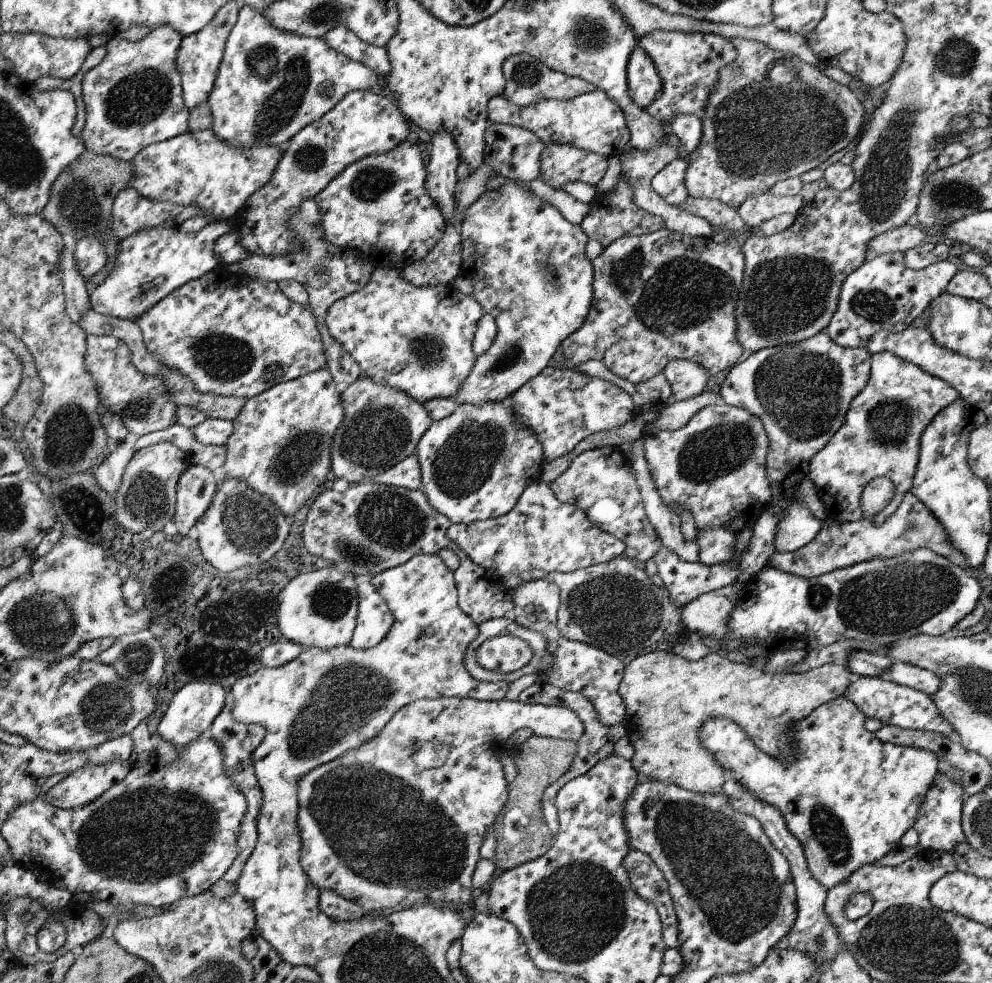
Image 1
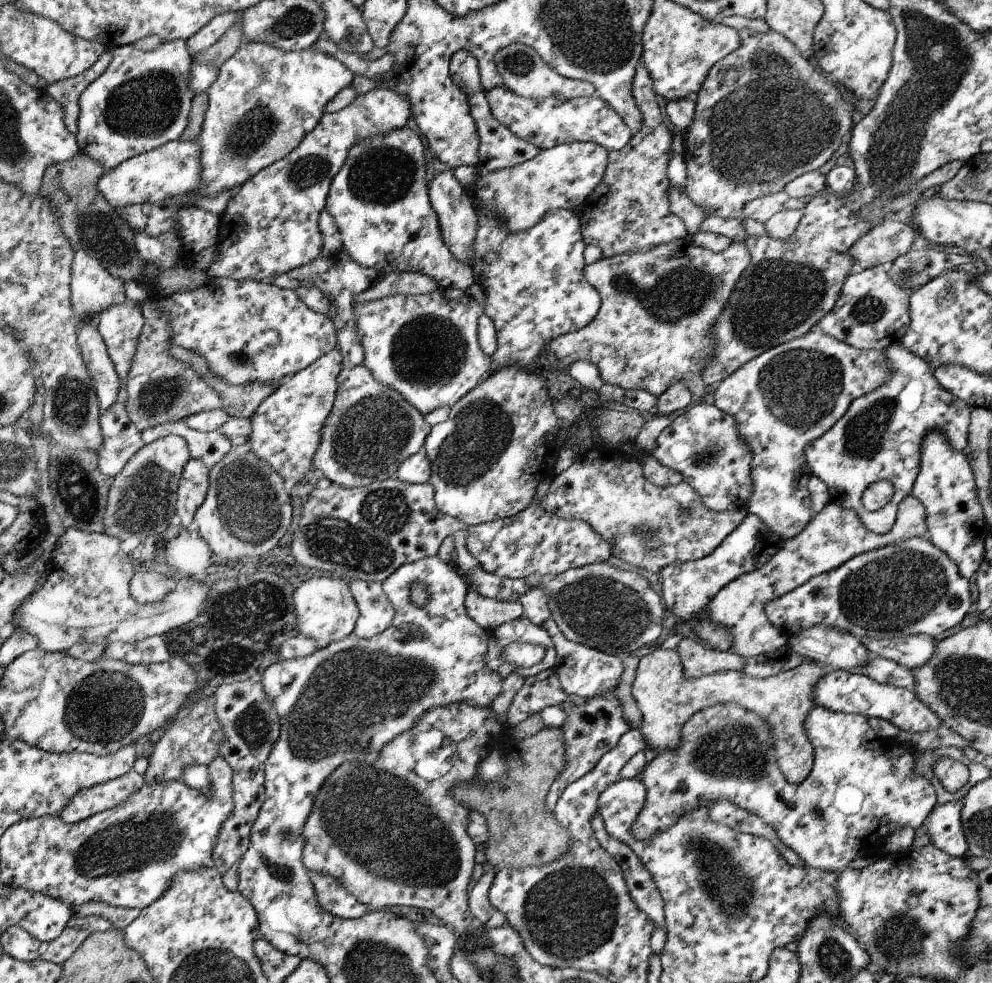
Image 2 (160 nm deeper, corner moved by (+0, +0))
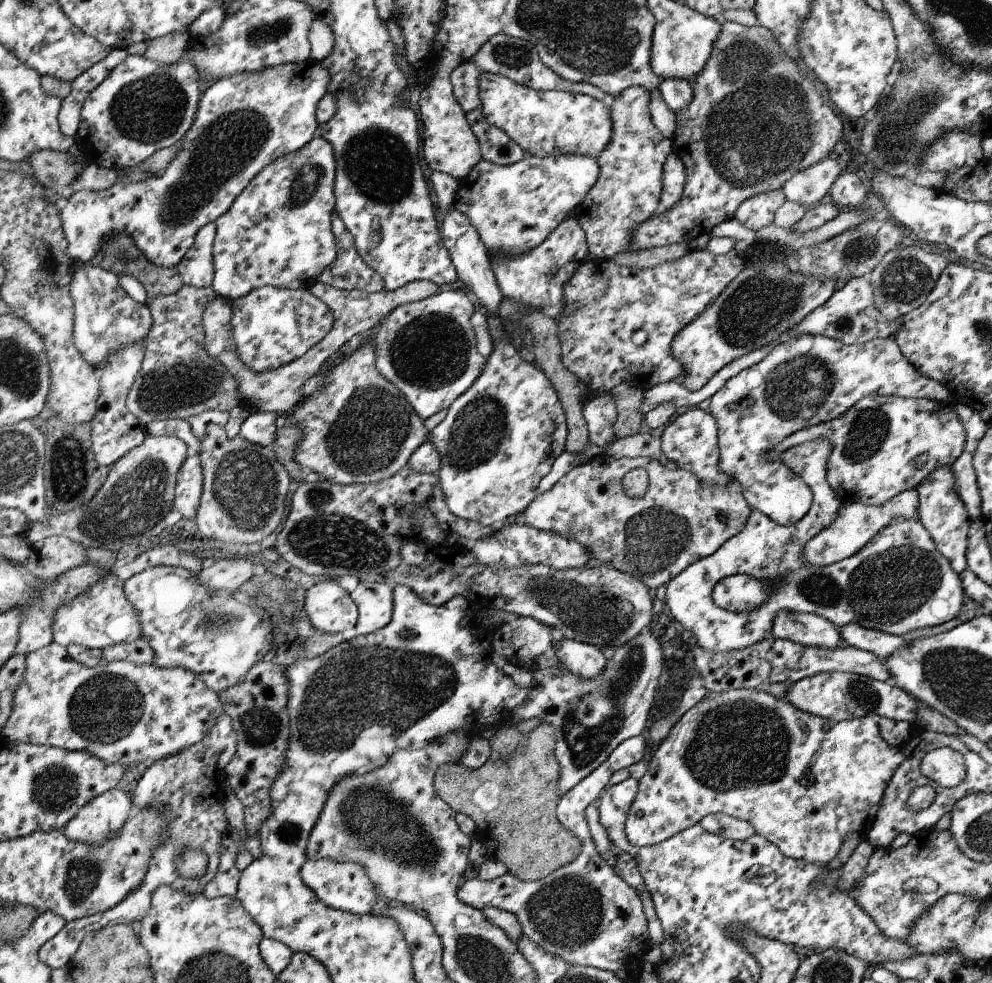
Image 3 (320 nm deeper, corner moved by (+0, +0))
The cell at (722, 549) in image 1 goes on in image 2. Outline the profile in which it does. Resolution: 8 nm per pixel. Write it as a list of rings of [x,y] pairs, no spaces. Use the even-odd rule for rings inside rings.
[[[607,443],[588,446],[563,472],[551,476],[546,495],[540,500],[540,507],[548,515],[555,515],[560,519],[585,521],[591,530],[606,540],[612,561],[632,569],[641,568],[651,574],[660,572],[672,563],[696,561],[713,553],[746,518],[746,509],[721,512],[708,509],[687,481],[682,480],[676,485],[655,486],[643,477],[641,467],[641,462],[627,456],[617,446]]]

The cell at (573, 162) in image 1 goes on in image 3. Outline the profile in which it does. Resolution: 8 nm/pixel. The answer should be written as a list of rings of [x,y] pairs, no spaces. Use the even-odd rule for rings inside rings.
[[[526,154],[521,160],[510,165],[496,165],[480,160],[465,179],[457,181],[457,197],[453,201],[452,209],[466,215],[471,226],[478,231],[478,237],[490,257],[517,257],[535,249],[546,240],[547,235],[581,204],[583,197],[598,180],[598,174],[596,159],[585,155],[563,154],[539,158]]]

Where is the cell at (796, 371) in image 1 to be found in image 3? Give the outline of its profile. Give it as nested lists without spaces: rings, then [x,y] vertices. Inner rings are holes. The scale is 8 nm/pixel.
[[[799,334],[781,342],[763,360],[732,377],[723,389],[709,398],[706,412],[713,416],[718,426],[718,468],[720,472],[737,480],[751,510],[759,510],[773,523],[783,527],[795,525],[806,517],[813,504],[813,495],[799,474],[783,464],[783,452],[773,458],[775,444],[783,442],[783,438],[803,428],[829,422],[843,415],[847,408],[851,408],[861,398],[882,395],[929,398],[937,402],[951,400],[945,386],[925,378],[918,368],[911,366],[892,337],[875,338],[864,344],[845,345],[822,335]]]

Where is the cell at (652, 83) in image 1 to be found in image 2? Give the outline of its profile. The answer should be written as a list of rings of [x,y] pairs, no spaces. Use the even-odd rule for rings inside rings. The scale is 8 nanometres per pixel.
[[[636,66],[633,101],[642,115],[642,125],[622,149],[609,152],[601,182],[576,210],[581,221],[583,242],[596,246],[602,258],[621,253],[639,253],[650,247],[687,239],[689,234],[680,218],[668,209],[668,163],[672,136],[655,102],[653,79],[644,66]]]

